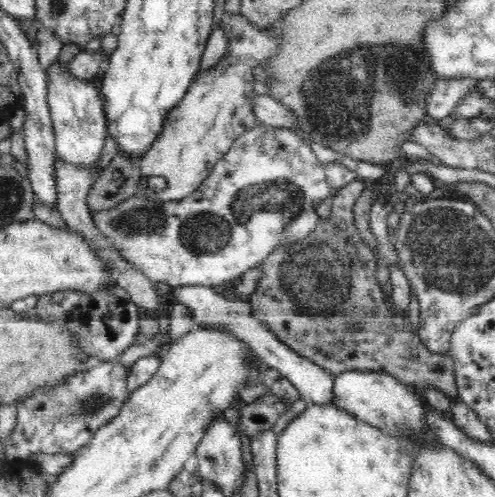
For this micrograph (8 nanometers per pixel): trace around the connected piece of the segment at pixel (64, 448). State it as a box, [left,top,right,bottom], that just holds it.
[2,359,130,462]

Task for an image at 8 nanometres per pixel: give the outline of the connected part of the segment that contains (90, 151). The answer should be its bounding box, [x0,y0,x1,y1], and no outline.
[46,60,108,172]

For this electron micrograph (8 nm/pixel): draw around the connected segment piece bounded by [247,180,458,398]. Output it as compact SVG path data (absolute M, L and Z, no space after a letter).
M361 180L352 181L339 188L332 197L329 217L320 218L318 226L307 240L296 244L294 248L276 249L263 260L258 266L261 277L254 292L247 299L252 312L285 345L335 375L347 370L388 373L388 376L394 377L400 384L420 394L426 388L436 388L448 395L448 398L455 398L458 395L458 387L455 383L454 363L450 352L443 355L430 352L420 340L419 330L412 325L412 320L408 316L376 316L370 314L370 310L366 310L362 304L362 300L366 298L382 296L378 280L372 274L375 270L375 261L378 260L377 253L358 235L358 228L352 215L352 208L362 190Z

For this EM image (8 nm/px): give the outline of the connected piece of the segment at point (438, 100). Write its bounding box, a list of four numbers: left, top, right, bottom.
[427,78,478,120]

